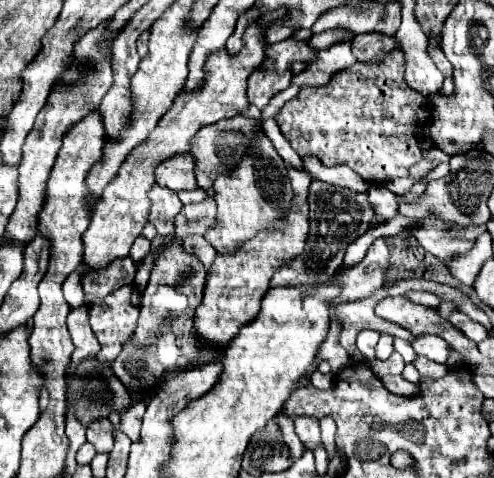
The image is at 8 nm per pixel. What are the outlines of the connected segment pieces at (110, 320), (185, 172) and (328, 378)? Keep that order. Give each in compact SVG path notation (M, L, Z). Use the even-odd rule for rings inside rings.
M122 286L90 306L90 326L102 346L98 352L100 362L112 362L122 344L134 334L140 312L130 304L130 298L132 286Z
M176 154L156 166L156 182L174 192L198 188L194 176L194 162L190 154Z
M316 370L310 376L310 384L314 384L318 390L328 390L330 386L334 386L334 374L322 374Z

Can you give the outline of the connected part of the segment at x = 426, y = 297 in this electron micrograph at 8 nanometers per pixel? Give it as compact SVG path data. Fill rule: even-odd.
M408 292L408 294L406 294L406 298L414 300L416 304L422 304L422 306L432 306L432 308L438 308L438 306L440 306L440 302L442 302L438 296L430 294L430 292Z

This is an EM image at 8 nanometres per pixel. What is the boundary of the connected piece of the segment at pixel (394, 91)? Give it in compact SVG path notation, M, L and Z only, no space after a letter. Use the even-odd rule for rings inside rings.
M400 50L386 54L382 64L362 64L338 72L328 86L302 86L300 94L284 104L276 122L292 148L300 154L316 154L326 166L346 164L364 180L380 184L408 176L408 168L422 158L414 132L430 120L428 100L404 82L404 56ZM372 176L392 176L372 180Z

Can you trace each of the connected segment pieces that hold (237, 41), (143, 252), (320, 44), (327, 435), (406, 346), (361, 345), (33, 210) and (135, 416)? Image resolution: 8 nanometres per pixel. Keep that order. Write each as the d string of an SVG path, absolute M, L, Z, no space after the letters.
M238 22L234 34L230 36L230 40L226 44L226 48L230 48L230 52L238 52L238 48L242 46L242 28L244 28L244 22Z
M138 236L138 238L136 238L136 242L132 244L132 250L130 250L130 258L134 260L134 266L136 266L136 268L144 262L144 258L150 254L150 250L152 250L150 242L148 242L146 238Z
M336 30L336 32L322 32L322 34L316 34L316 36L312 36L312 46L314 48L318 48L318 50L324 50L324 48L328 48L328 46L332 46L332 42L336 42L338 38L342 38L346 32L342 32L342 30Z
M325 416L319 422L322 433L321 434L322 443L326 448L329 460L331 460L332 456L334 456L334 452L336 449L334 441L334 433L336 433L336 424L335 421L330 416Z
M394 338L394 350L402 354L402 358L404 358L404 362L406 362L406 364L410 364L410 362L414 362L414 360L418 358L418 354L414 352L414 348L412 348L412 346L410 346L410 342L406 342L406 340Z
M369 329L361 330L357 335L356 346L368 363L375 359L375 347L380 336L379 332Z
M100 24L98 28L90 30L88 36L82 38L82 42L76 48L76 56L88 56L90 60L94 60L94 64L98 64L98 72L94 72L94 76L86 76L86 84L78 84L78 88L54 86L48 96L46 108L38 114L32 132L26 136L26 142L22 146L22 162L18 166L18 204L6 226L4 242L28 244L34 240L34 236L38 234L38 214L46 202L46 180L54 166L56 154L62 146L62 138L68 134L68 130L76 122L80 122L86 116L86 112L90 108L96 108L100 104L100 100L104 98L104 94L110 88L110 82L112 82L110 56L106 56L106 60L98 60L98 50L94 48L94 44L96 44L98 36L102 36L102 32L106 32L106 24Z
M135 401L130 408L126 408L126 410L120 414L120 430L122 430L132 442L138 442L138 440L140 440L142 419L145 411L145 402Z

